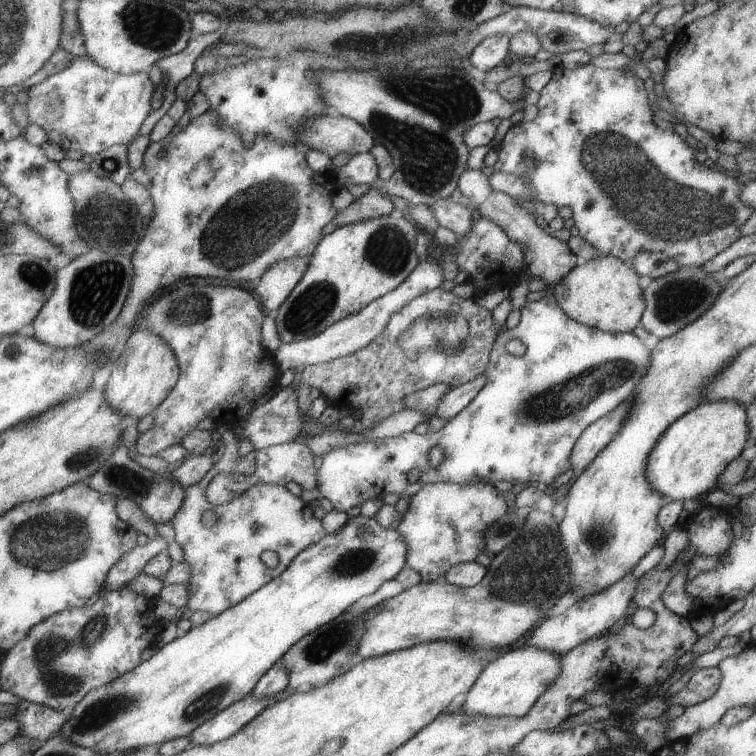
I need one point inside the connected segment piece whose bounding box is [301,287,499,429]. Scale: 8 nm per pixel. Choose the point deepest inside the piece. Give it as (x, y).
(438, 338)

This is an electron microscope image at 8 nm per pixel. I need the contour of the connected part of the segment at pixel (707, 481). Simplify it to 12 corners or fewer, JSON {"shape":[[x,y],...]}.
{"shape":[[700,403],[650,450],[645,478],[682,503],[748,447],[747,410]]}

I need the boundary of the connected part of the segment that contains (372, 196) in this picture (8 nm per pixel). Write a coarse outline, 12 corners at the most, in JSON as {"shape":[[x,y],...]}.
{"shape":[[373,189],[333,219],[338,227],[395,211],[390,196]]}

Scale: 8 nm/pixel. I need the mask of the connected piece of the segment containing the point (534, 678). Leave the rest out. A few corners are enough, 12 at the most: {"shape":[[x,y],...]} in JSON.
{"shape":[[516,648],[486,663],[461,710],[524,717],[561,656]]}

